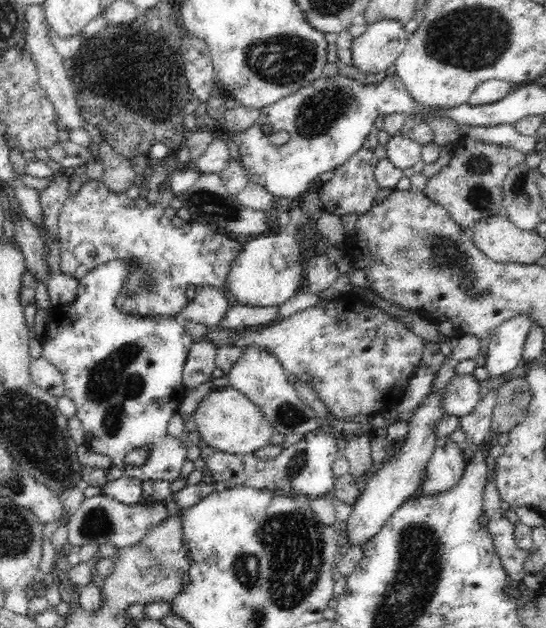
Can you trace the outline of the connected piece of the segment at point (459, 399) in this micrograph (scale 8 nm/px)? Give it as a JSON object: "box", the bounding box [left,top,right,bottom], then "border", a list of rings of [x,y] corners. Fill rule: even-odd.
{"box":[443,373,480,416],"border":[[[473,373],[454,375],[445,386],[443,411],[448,416],[470,414],[480,400],[480,380]]]}

